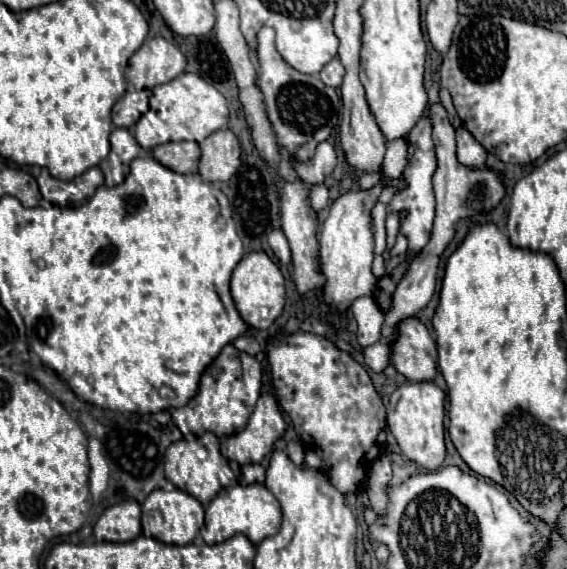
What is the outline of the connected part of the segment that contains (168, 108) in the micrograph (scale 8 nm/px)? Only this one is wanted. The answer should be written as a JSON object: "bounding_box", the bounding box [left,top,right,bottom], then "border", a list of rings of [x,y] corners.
{"bounding_box":[135,73,229,151],"border":[[[181,73],[177,79],[153,87],[153,95],[149,99],[149,111],[135,125],[135,139],[145,151],[169,141],[201,143],[211,133],[225,129],[227,117],[229,117],[227,101],[213,85],[205,83],[199,75]]]}

